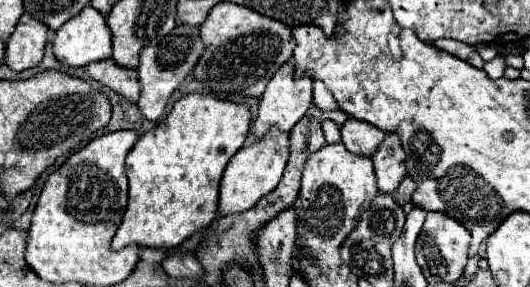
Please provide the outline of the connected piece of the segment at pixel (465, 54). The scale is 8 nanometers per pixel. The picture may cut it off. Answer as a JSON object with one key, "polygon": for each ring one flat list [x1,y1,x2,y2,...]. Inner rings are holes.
{"polygon":[[444,38,442,40,436,40,432,44,436,48,440,48,440,50,444,50,444,52,450,52,452,56,456,56,456,58,460,58,460,60,476,66,476,68,482,68,484,66,484,60,480,58,480,54,476,52,474,46,468,46,468,44,456,42,456,40,444,40]]}

